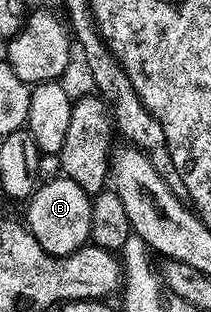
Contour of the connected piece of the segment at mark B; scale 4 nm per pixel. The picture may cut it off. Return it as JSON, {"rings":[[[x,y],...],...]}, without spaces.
{"rings":[[[56,175],[44,180],[26,202],[26,228],[49,255],[67,256],[88,244],[91,235],[92,198],[73,179]]]}

